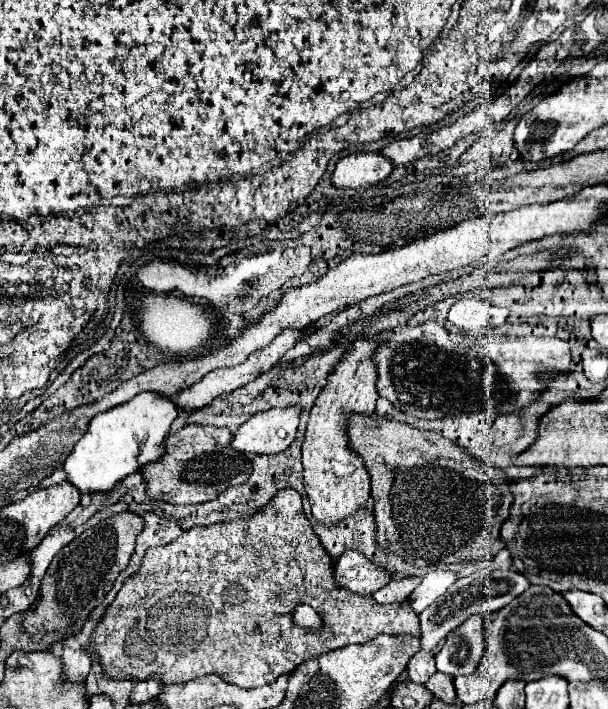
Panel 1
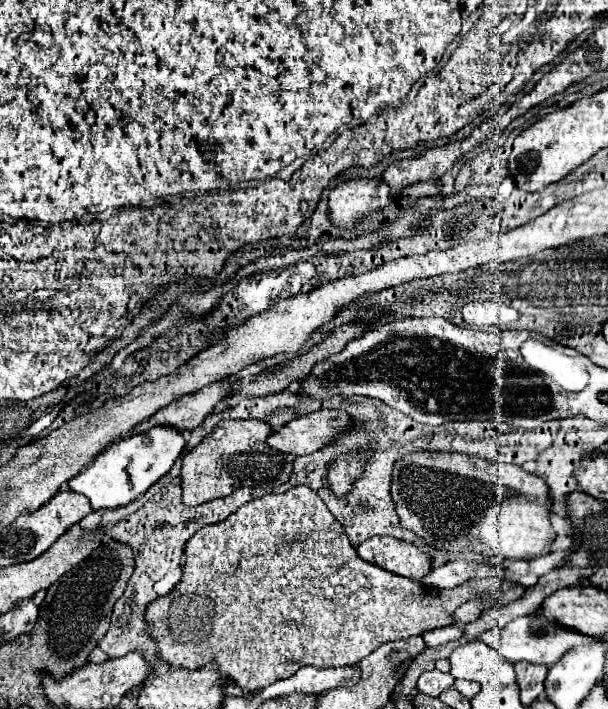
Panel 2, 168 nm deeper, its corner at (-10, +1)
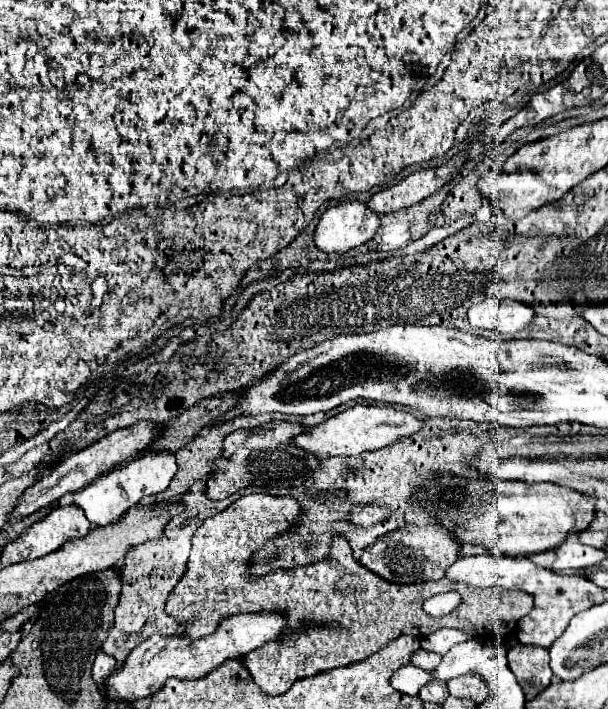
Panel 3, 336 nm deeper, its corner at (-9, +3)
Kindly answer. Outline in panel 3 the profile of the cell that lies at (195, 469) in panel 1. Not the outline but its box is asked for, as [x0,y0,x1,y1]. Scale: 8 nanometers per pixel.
[206,422,320,500]

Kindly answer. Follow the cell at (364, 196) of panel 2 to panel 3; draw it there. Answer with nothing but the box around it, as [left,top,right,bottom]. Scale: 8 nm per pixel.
[314,200,378,254]

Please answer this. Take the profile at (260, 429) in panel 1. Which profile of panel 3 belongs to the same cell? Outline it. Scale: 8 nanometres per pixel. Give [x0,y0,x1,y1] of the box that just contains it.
[292,406,422,458]

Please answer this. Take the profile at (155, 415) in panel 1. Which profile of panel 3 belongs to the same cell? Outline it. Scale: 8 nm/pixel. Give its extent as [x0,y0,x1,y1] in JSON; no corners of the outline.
[72,452,176,528]

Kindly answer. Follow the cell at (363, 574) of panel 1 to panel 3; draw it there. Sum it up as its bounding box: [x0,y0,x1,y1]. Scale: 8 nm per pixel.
[358,524,460,584]

